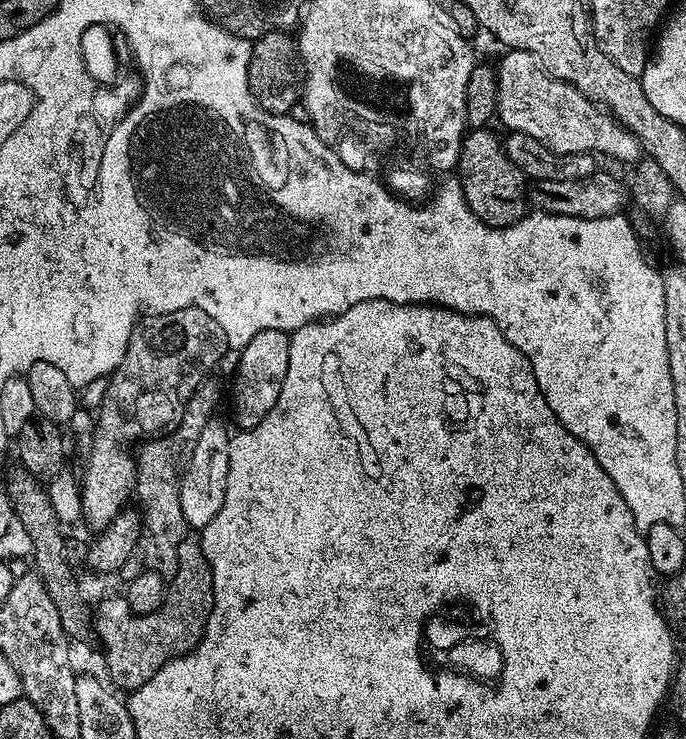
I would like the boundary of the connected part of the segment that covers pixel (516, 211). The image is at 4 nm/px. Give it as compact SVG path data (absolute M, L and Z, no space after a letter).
M491 127L473 128L465 135L464 147L460 150L458 161L458 172L464 181L464 197L470 206L470 210L484 224L492 228L505 228L516 224L523 216L530 211L530 188L526 183L526 177L522 169L514 166L510 158L505 154L502 147L501 137L492 133Z

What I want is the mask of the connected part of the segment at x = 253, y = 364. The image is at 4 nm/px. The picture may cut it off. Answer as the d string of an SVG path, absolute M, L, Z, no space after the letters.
M262 330L240 350L232 386L234 420L241 431L253 429L274 408L289 370L291 337L280 330Z

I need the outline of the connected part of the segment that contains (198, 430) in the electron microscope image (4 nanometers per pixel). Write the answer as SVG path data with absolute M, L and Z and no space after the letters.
M215 379L203 380L196 387L190 402L184 407L184 413L176 427L153 438L145 440L139 445L140 453L135 453L136 483L134 485L134 500L138 505L140 514L140 541L138 543L139 555L144 555L144 560L149 569L160 573L165 578L170 578L176 572L178 566L178 542L186 535L186 525L182 518L182 502L180 501L180 477L183 476L188 466L188 459L194 450L194 442L198 442L198 434L202 434L202 426L210 422L217 415L216 407L220 404L220 388L215 384Z

